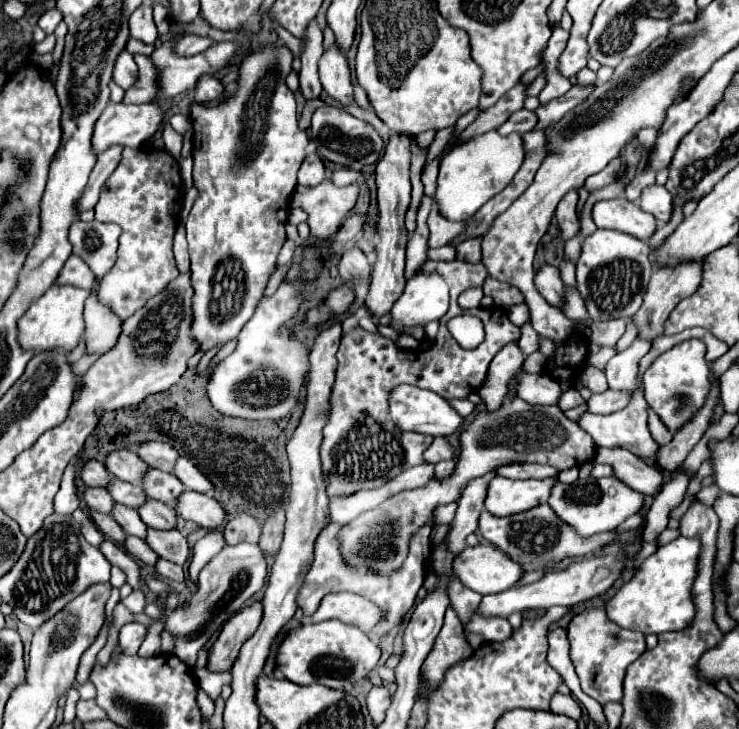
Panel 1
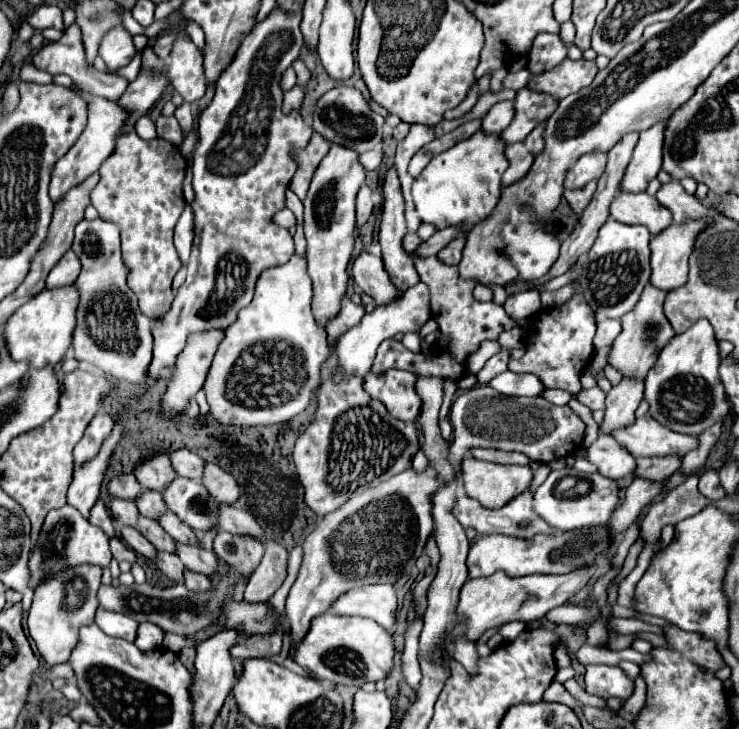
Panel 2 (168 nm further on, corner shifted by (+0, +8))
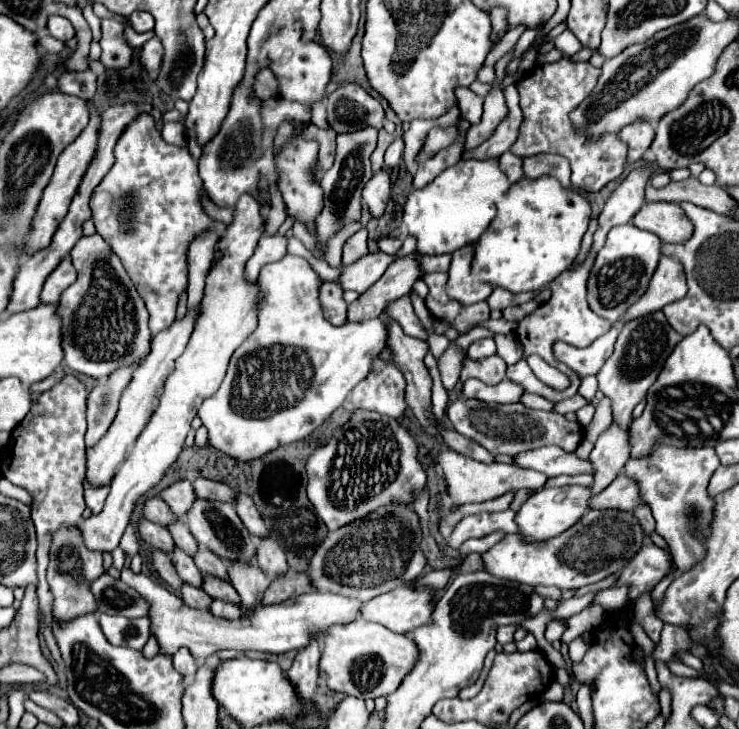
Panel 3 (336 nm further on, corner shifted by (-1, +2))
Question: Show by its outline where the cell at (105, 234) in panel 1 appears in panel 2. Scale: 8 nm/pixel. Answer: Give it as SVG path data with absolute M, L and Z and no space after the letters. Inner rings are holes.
M100 217L94 221L82 219L80 225L76 225L72 249L76 251L78 259L82 261L82 273L74 283L80 289L80 305L78 305L78 313L76 313L78 325L74 329L72 349L74 349L74 357L80 363L96 367L96 369L100 369L106 375L112 375L116 379L126 379L130 383L144 383L150 379L148 367L152 361L152 333L150 333L152 319L148 319L140 313L136 295L126 285L126 267L122 265L122 259L120 259L118 235L120 235L120 227L116 223L104 221Z

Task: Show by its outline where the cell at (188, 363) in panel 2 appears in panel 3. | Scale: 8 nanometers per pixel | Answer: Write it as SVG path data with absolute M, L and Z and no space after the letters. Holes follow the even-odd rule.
M251 193L241 195L233 207L233 221L227 225L223 237L219 239L219 249L225 251L225 255L217 259L217 263L213 263L213 269L209 269L207 273L201 311L195 319L195 329L189 337L185 353L175 361L175 369L167 377L165 387L159 395L159 405L149 423L145 425L143 433L137 437L135 449L117 469L103 511L79 523L85 545L89 549L113 551L119 545L139 497L143 497L149 489L153 489L163 479L169 465L175 463L175 459L183 451L185 437L191 429L191 421L197 415L199 405L203 403L205 397L217 391L221 379L225 377L233 351L257 327L257 305L259 305L257 299L261 299L261 289L257 281L249 283L245 279L245 263L253 255L263 233L265 233L265 221L261 205Z

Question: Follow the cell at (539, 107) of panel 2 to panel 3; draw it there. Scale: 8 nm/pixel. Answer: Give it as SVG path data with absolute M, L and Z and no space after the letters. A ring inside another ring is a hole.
M511 83L509 87L505 87L505 101L507 101L507 117L497 125L497 129L493 131L493 135L479 145L473 151L465 151L461 159L491 159L491 157L499 157L503 155L517 139L517 131L521 127L521 107L519 107L519 93L515 89L515 85Z

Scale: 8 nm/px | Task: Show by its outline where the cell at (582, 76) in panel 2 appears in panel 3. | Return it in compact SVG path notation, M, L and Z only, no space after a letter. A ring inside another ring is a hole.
M561 57L555 63L533 67L517 83L521 95L523 123L519 129L517 141L511 145L511 153L519 157L541 153L557 154L571 161L571 185L581 191L599 191L609 181L615 181L623 175L627 167L627 143L617 135L603 135L601 139L589 139L583 133L577 133L569 113L581 105L583 99L595 89L601 69L591 63L573 63L569 57Z

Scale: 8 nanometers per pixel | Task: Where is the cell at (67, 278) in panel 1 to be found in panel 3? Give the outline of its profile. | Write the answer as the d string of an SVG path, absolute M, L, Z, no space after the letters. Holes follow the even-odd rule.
M63 257L61 263L57 265L57 269L47 277L43 291L41 291L41 303L57 303L57 299L61 297L61 291L65 291L65 287L69 287L73 281L77 279L77 271L71 263L69 257Z

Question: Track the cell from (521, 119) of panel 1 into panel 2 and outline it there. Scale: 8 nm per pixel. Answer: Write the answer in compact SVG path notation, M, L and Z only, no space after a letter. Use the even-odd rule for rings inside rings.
M500 101L496 103L486 115L484 115L484 125L482 131L486 133L502 133L514 119L516 109L514 101Z

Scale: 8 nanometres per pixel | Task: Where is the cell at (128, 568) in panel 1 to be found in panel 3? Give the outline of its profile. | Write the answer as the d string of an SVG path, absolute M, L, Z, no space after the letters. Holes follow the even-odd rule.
M83 479L83 487L85 487L85 503L87 507L93 511L93 515L101 513L107 493L109 493L109 485L101 485L101 487L93 487Z

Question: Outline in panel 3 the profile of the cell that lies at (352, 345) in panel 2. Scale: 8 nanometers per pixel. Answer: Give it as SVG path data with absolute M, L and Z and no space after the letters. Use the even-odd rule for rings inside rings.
M285 255L283 259L265 265L259 275L259 285L259 325L233 353L227 375L217 393L201 403L201 421L209 431L209 445L237 461L253 461L279 445L289 445L309 437L345 403L351 389L369 373L371 361L383 351L387 337L387 327L381 317L365 323L331 325L323 317L321 303L315 297L321 287L319 275L301 257Z

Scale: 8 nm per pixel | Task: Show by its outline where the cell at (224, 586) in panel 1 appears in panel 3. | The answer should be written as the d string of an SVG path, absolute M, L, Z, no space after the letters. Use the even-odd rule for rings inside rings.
M103 573L91 583L91 593L97 601L97 611L107 615L123 617L147 617L147 603L121 579L113 579L109 573Z

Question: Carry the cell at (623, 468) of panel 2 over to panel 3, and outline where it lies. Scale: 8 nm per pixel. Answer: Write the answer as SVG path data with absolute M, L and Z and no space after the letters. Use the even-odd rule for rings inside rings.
M549 445L539 449L529 449L523 453L517 453L513 457L513 465L521 469L533 469L541 471L547 477L557 475L579 475L579 473L593 473L591 463L579 459L575 453L565 453L563 449Z

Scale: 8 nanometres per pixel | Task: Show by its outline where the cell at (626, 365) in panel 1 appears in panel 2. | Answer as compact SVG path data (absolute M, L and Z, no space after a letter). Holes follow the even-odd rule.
M622 377L622 381L608 391L608 405L600 431L610 433L616 427L630 425L634 421L634 411L638 409L642 397L644 381L638 381L636 377Z

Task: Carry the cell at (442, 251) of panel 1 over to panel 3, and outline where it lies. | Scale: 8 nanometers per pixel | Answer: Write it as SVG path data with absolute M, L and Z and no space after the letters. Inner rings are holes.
M383 237L383 239L377 241L377 247L379 247L379 251L393 255L393 253L399 251L399 247L401 247L401 239L389 239L389 237Z

